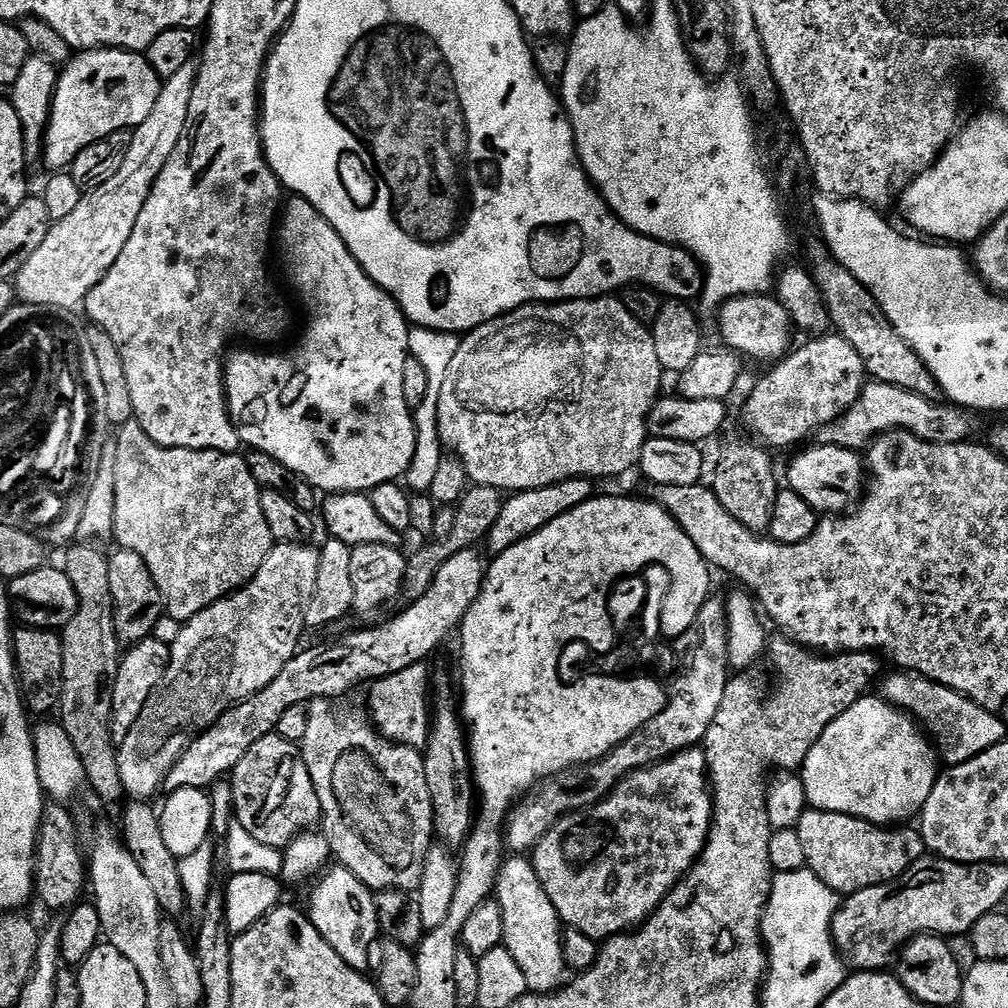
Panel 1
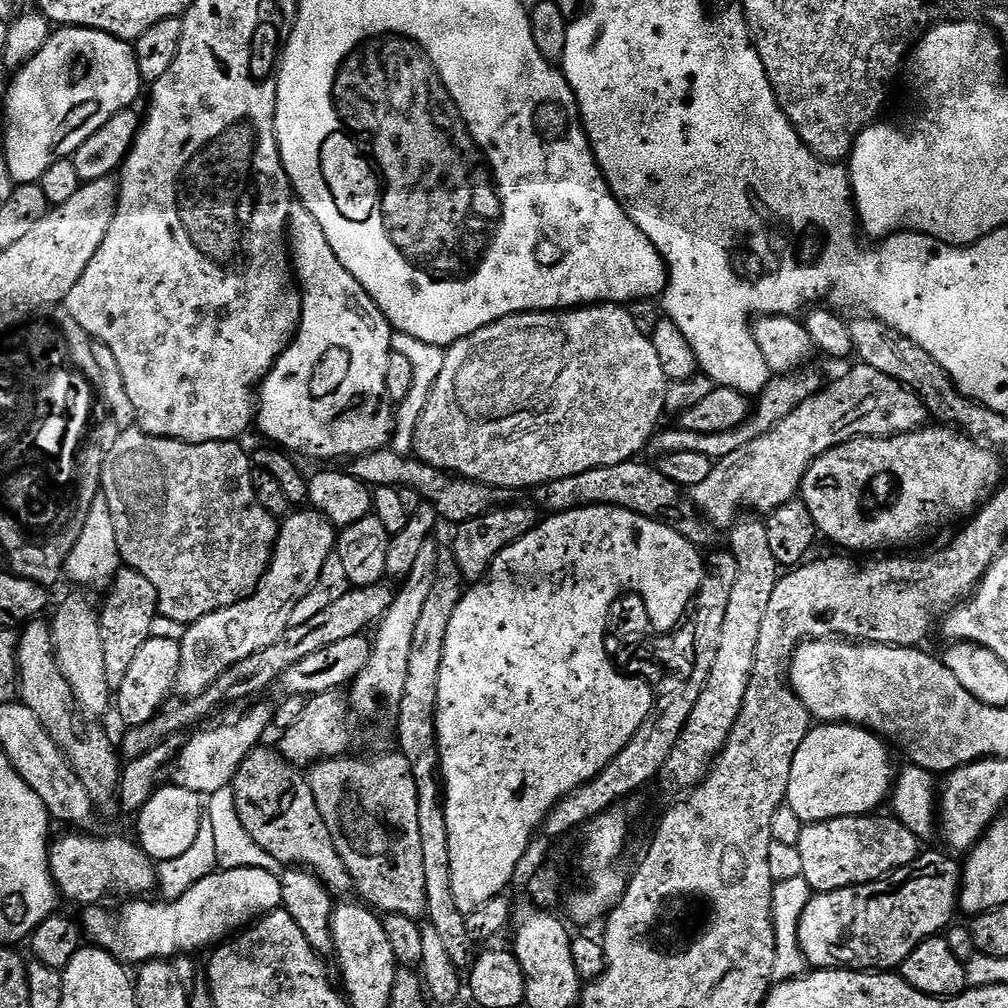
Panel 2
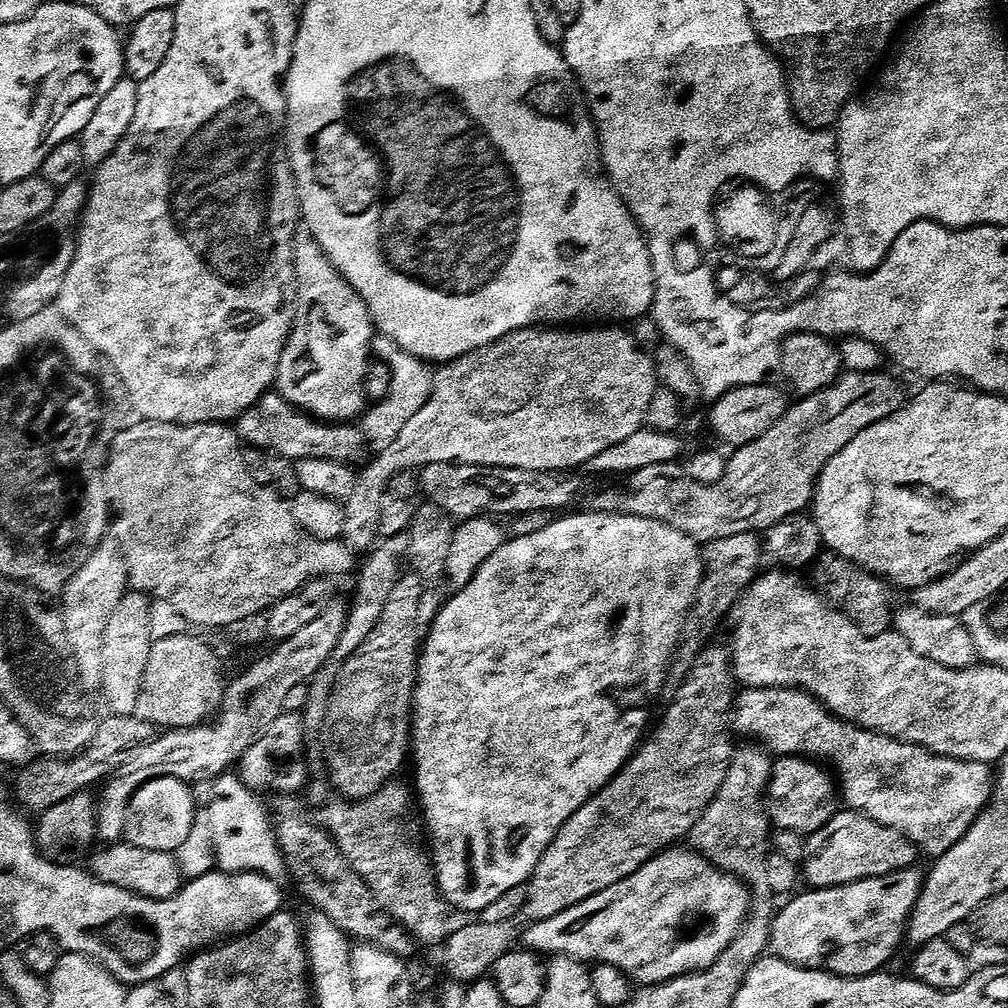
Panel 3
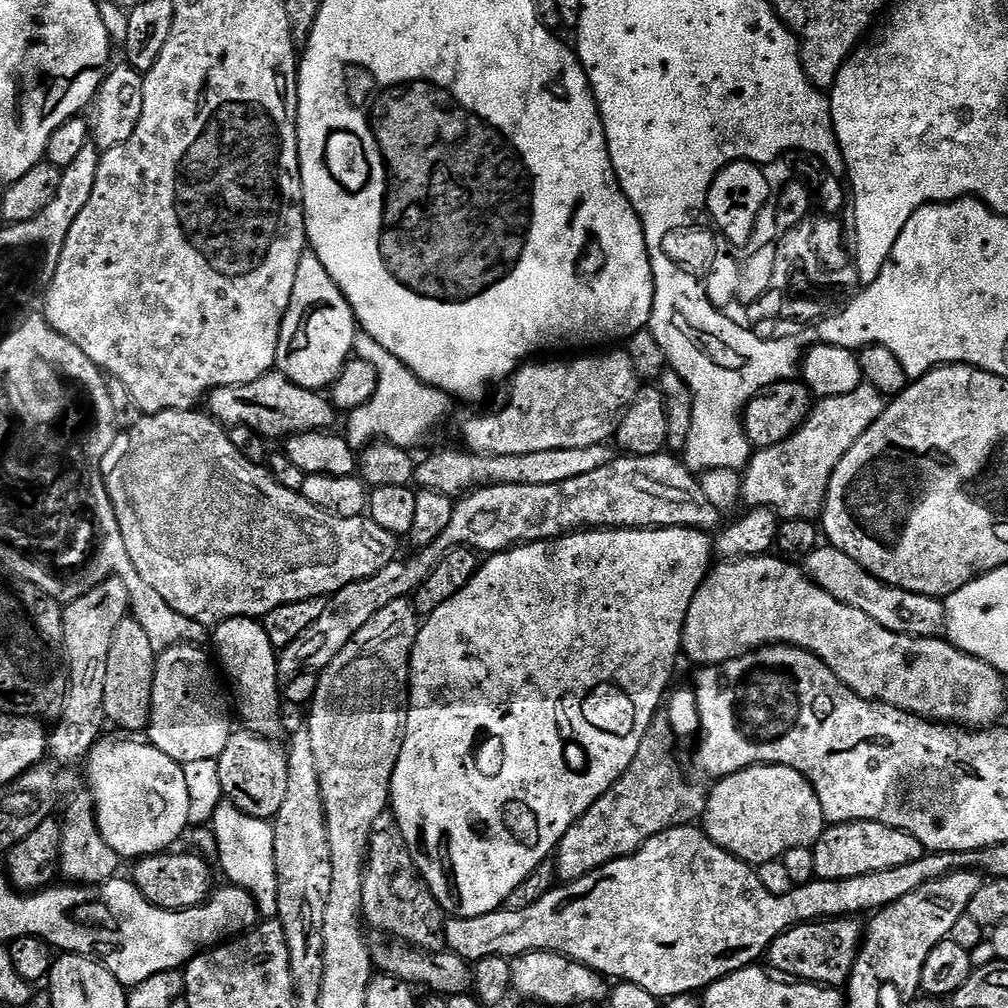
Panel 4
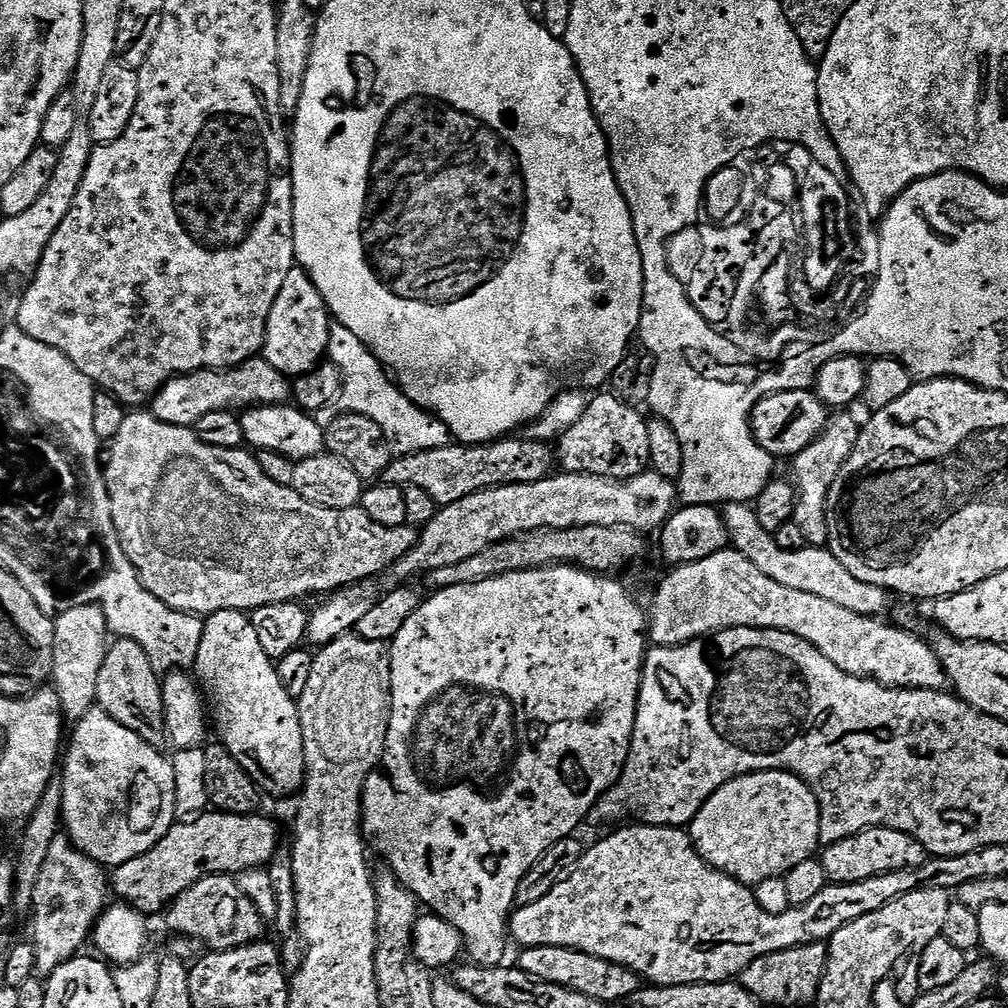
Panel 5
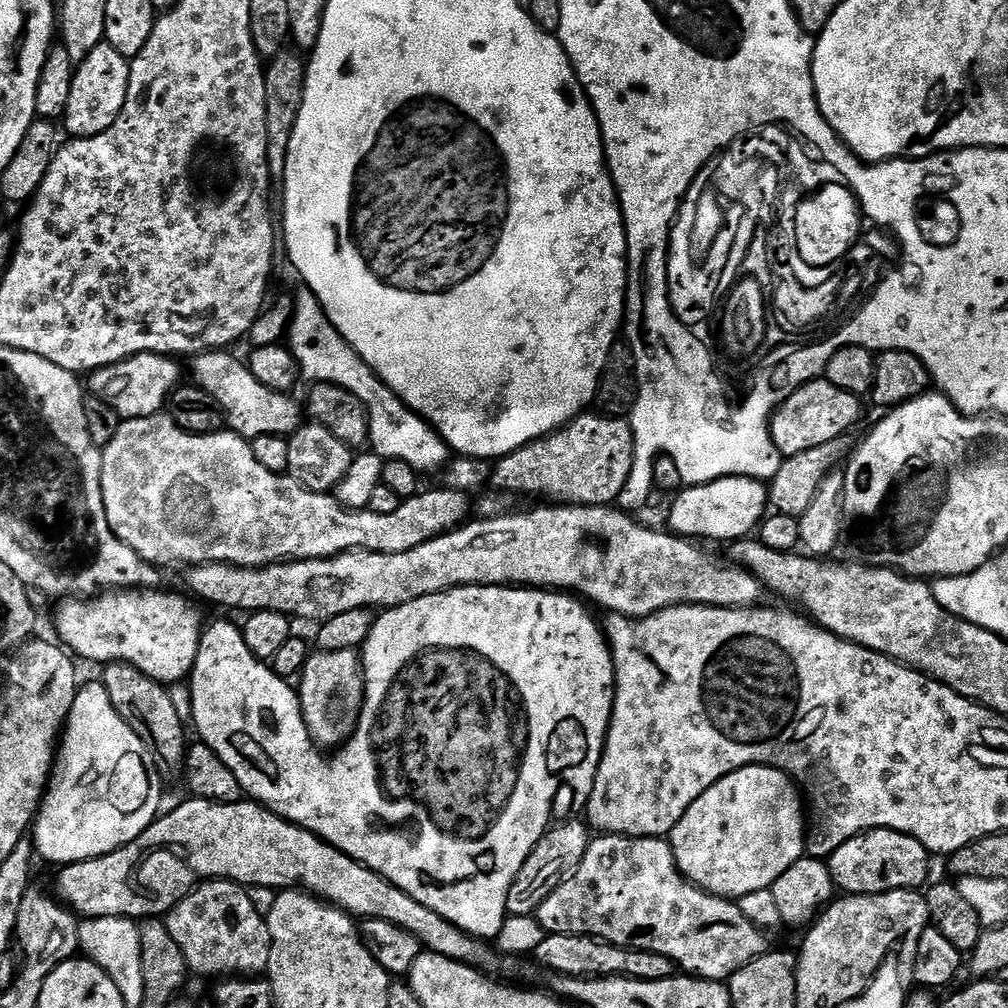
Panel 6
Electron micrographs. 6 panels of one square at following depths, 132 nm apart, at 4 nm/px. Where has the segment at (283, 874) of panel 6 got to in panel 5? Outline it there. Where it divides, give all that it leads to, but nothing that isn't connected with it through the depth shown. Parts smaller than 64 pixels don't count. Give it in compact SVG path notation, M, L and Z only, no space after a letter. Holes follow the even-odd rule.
M204 810L195 818L188 818L183 822L173 824L172 829L154 847L146 850L146 854L116 867L110 876L111 891L115 895L117 892L120 895L117 897L123 903L135 908L138 912L163 913L178 894L194 886L194 882L198 882L203 876L218 876L224 873L239 874L250 872L253 868L264 868L271 864L272 857L277 855L276 843L279 842L280 836L276 833L275 822L260 815L239 816L229 812Z

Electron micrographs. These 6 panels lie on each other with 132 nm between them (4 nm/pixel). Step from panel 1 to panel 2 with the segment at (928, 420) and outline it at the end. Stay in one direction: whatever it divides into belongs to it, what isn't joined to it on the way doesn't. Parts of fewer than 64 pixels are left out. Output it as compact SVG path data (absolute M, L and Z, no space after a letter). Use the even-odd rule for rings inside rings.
M860 364L855 367L850 369L841 380L834 381L829 388L828 385L821 387L815 396L802 402L798 410L782 418L782 422L775 424L769 432L754 438L754 442L734 450L734 454L715 461L710 474L701 483L690 488L692 504L713 529L731 529L737 523L736 511L739 508L749 508L752 511L749 513L752 514L760 514L756 512L767 514L778 506L797 499L800 483L804 481L805 470L831 448L862 436L896 436L899 432L909 431L913 427L912 416L908 413L914 400L912 393L894 378L886 378L886 374L878 374L878 370L870 366Z

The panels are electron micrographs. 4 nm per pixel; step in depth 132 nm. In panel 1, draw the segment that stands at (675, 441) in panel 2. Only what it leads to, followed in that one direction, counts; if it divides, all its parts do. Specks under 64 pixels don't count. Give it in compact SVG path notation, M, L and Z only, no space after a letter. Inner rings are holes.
M825 334L807 342L809 344L802 345L797 352L789 351L783 359L773 363L769 367L773 368L753 386L752 393L744 404L745 426L757 436L753 437L761 445L769 449L788 448L806 436L811 437L825 424L832 424L843 412L850 410L850 406L854 406L861 390L864 389L866 383L864 363L858 350L854 350L854 346L846 342L846 338L842 338L839 334Z

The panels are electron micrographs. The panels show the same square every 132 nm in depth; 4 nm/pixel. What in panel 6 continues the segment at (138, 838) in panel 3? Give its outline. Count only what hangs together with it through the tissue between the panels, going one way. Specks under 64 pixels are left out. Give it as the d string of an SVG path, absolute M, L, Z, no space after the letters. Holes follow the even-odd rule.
M103 683L77 687L74 706L64 725L52 774L48 778L48 791L40 801L40 810L34 821L35 855L55 866L67 866L117 852L119 848L134 843L157 819L158 800L165 793L160 783L162 777L152 760L152 753L142 738L130 730L118 710L114 710L114 702L110 702L110 694Z

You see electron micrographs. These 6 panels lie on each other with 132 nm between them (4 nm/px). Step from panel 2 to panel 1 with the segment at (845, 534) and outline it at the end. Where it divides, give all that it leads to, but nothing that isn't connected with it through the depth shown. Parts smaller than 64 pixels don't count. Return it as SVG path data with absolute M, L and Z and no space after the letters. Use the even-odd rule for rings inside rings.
M817 443L816 448L808 448L800 452L792 460L788 468L787 487L794 489L810 506L820 514L844 514L861 499L866 488L866 464L859 451L850 448L839 448L833 444Z

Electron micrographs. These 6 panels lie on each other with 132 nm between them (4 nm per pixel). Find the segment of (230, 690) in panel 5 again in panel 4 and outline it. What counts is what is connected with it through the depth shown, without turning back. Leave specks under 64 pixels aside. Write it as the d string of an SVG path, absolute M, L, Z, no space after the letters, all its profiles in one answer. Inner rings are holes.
M231 616L229 620L222 620L219 624L215 625L214 628L214 640L216 636L216 656L215 659L218 661L220 659L219 667L222 669L224 667L223 675L227 677L229 676L230 679L233 680L234 683L236 683L236 688L238 691L240 691L240 712L238 708L238 716L240 719L240 716L242 719L245 720L247 727L251 729L251 731L259 732L261 736L266 736L269 738L275 737L277 734L276 731L280 728L280 704L282 705L282 684L281 681L278 679L278 649L272 645L270 642L270 638L266 638L266 630L264 629L263 623L259 619L253 618L251 616Z

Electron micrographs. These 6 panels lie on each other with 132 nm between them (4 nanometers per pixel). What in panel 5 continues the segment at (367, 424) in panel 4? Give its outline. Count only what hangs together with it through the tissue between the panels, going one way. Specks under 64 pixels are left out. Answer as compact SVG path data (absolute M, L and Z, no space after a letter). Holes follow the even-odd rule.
M333 322L330 326L326 356L334 366L338 366L344 379L343 411L373 419L399 455L409 456L422 450L441 448L450 443L448 427L425 408L419 408L414 402L410 402L410 398L389 375L378 357L361 342L358 334L350 334L346 326Z

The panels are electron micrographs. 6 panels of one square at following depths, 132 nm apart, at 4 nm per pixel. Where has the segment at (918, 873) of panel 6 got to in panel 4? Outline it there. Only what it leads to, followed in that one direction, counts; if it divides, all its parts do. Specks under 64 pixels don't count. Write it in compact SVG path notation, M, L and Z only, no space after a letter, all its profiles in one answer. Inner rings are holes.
M855 820L853 824L834 824L825 827L812 848L815 879L841 880L858 878L858 874L874 874L878 870L894 870L894 866L906 866L906 862L918 862L926 850L918 838L897 828L878 822Z

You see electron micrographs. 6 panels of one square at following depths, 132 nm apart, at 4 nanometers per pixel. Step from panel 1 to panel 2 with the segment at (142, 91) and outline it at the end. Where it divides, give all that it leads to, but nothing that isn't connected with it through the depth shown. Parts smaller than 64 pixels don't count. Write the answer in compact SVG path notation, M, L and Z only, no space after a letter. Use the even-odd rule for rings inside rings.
M75 26L57 27L44 41L44 45L15 69L13 76L16 77L4 96L2 158L16 184L37 183L50 166L59 160L71 158L78 146L82 146L90 134L98 134L98 130L102 130L102 126L106 126L114 114L131 109L142 89L136 49L129 41L120 40L108 32Z

